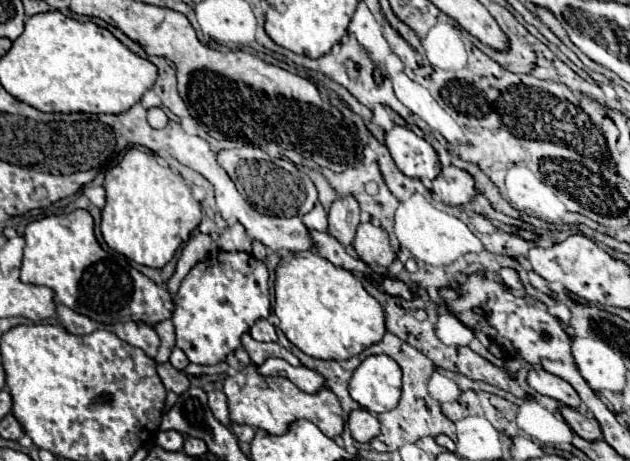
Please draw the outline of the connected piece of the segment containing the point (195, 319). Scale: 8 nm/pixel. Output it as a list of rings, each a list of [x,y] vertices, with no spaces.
[[[216,251],[210,259],[198,263],[182,281],[180,291],[174,295],[174,315],[172,323],[176,327],[176,347],[186,353],[190,363],[216,365],[226,359],[228,353],[242,347],[240,335],[250,331],[256,319],[270,315],[270,291],[268,291],[268,269],[266,263],[256,261],[248,253],[224,253]]]

